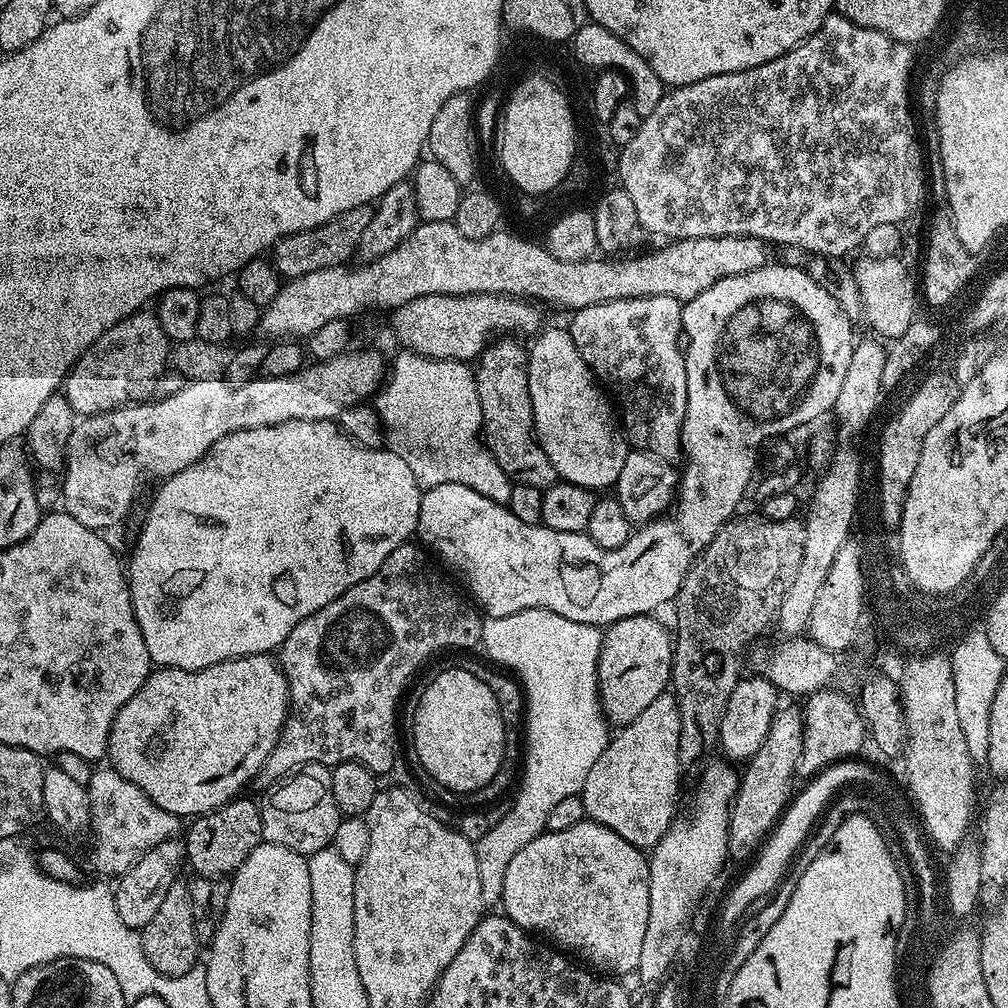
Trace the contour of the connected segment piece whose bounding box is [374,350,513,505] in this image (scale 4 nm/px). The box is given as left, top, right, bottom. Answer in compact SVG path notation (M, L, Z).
M407 350L401 353L393 364L391 361L386 383L374 400L376 414L384 426L387 451L410 466L410 474L414 474L421 489L458 482L458 486L470 486L470 490L478 490L478 494L486 494L486 498L507 505L513 483L481 439L484 423L475 371L462 360L439 360Z

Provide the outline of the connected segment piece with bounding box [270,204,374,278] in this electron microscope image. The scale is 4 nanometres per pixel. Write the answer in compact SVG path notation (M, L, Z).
M363 204L354 210L346 210L338 214L333 220L317 228L302 230L293 236L282 236L271 253L271 263L276 265L277 272L284 278L314 274L314 270L347 265L351 261L348 259L357 255L362 234L366 234L366 226L370 226L373 211L372 204Z

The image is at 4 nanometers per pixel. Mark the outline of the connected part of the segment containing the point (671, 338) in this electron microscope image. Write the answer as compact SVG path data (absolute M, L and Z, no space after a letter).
M669 296L626 298L577 308L571 313L572 325L566 328L567 335L574 338L574 346L578 346L578 354L582 354L582 358L588 363L588 369L614 400L616 395L615 403L618 408L620 403L622 427L629 445L641 452L658 454L658 458L669 462L681 459L681 432L684 429L684 419L688 417L685 349L682 347L683 313L681 301Z

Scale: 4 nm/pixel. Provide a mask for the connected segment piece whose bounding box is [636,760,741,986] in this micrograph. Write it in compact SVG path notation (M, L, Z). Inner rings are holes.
M716 760L713 764L703 765L704 773L700 776L700 781L696 784L696 789L692 792L692 805L688 808L688 813L673 820L668 832L657 842L655 848L651 849L648 856L648 885L650 886L650 918L646 918L646 935L642 941L642 955L638 957L638 966L642 982L645 986L651 984L659 985L669 974L669 969L675 960L678 952L678 945L681 943L681 929L684 929L685 920L688 920L688 911L692 901L700 892L710 892L712 883L716 880L716 875L724 868L724 863L729 863L728 855L728 823L730 822L730 810L732 809L732 799L736 796L736 791L740 785L741 773L731 768L731 763L723 764Z

